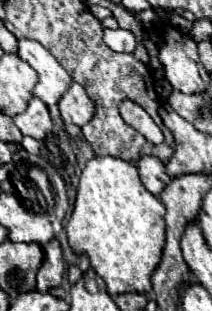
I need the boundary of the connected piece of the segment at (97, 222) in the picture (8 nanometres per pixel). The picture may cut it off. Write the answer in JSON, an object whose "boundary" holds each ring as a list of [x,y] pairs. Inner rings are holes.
{"boundary":[[[94,157],[80,175],[72,217],[66,225],[74,253],[88,255],[92,269],[104,279],[110,295],[148,293],[150,277],[164,249],[164,205],[142,185],[138,169],[122,159]]]}

